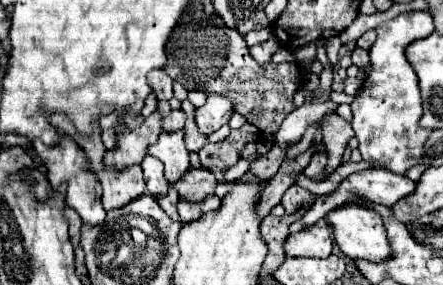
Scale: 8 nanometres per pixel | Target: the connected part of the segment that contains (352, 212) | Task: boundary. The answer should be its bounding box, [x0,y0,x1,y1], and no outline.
[327,204,393,262]

